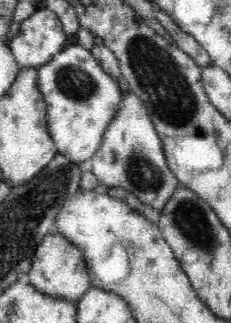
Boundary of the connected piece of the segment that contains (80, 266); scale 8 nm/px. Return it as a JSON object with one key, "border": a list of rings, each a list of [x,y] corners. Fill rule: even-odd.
{"border":[[[57,231],[47,234],[41,241],[41,245],[37,246],[30,272],[27,275],[31,284],[40,292],[52,298],[73,302],[75,305],[79,298],[92,286],[83,252],[79,251],[75,244],[72,244]]]}

